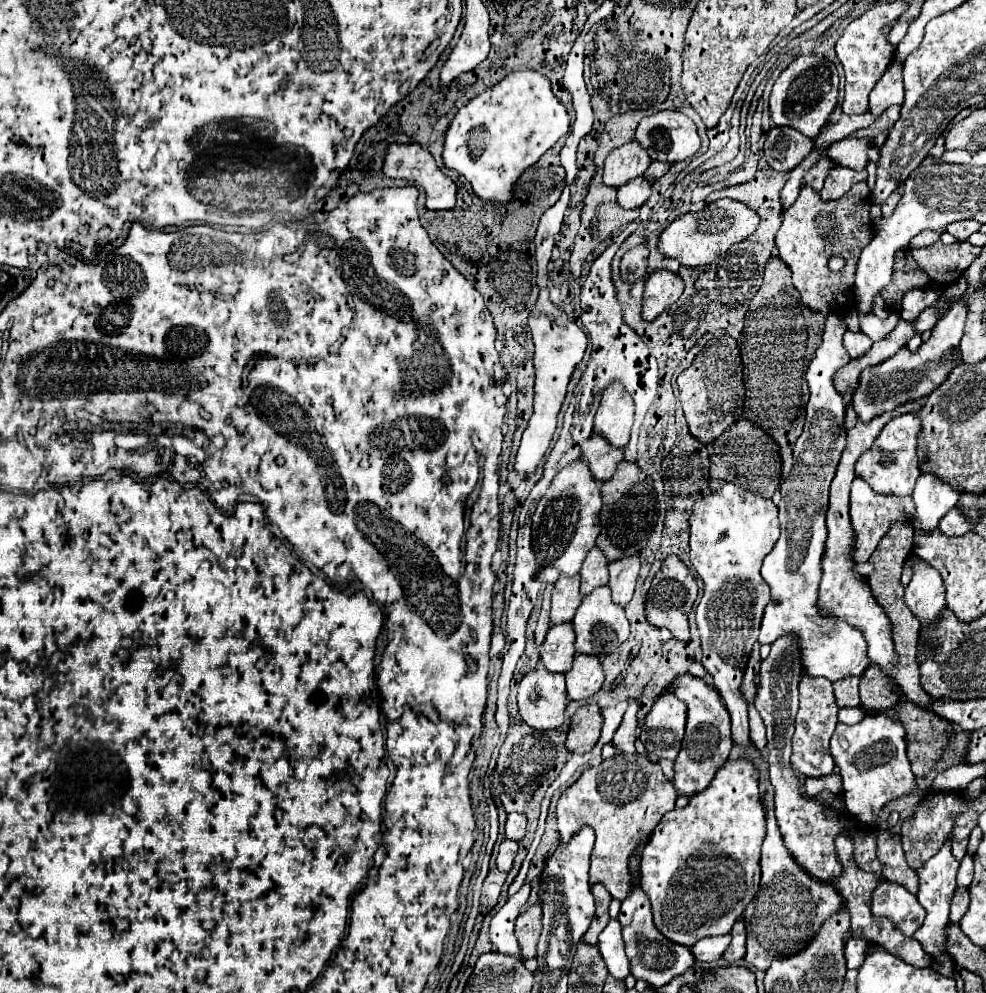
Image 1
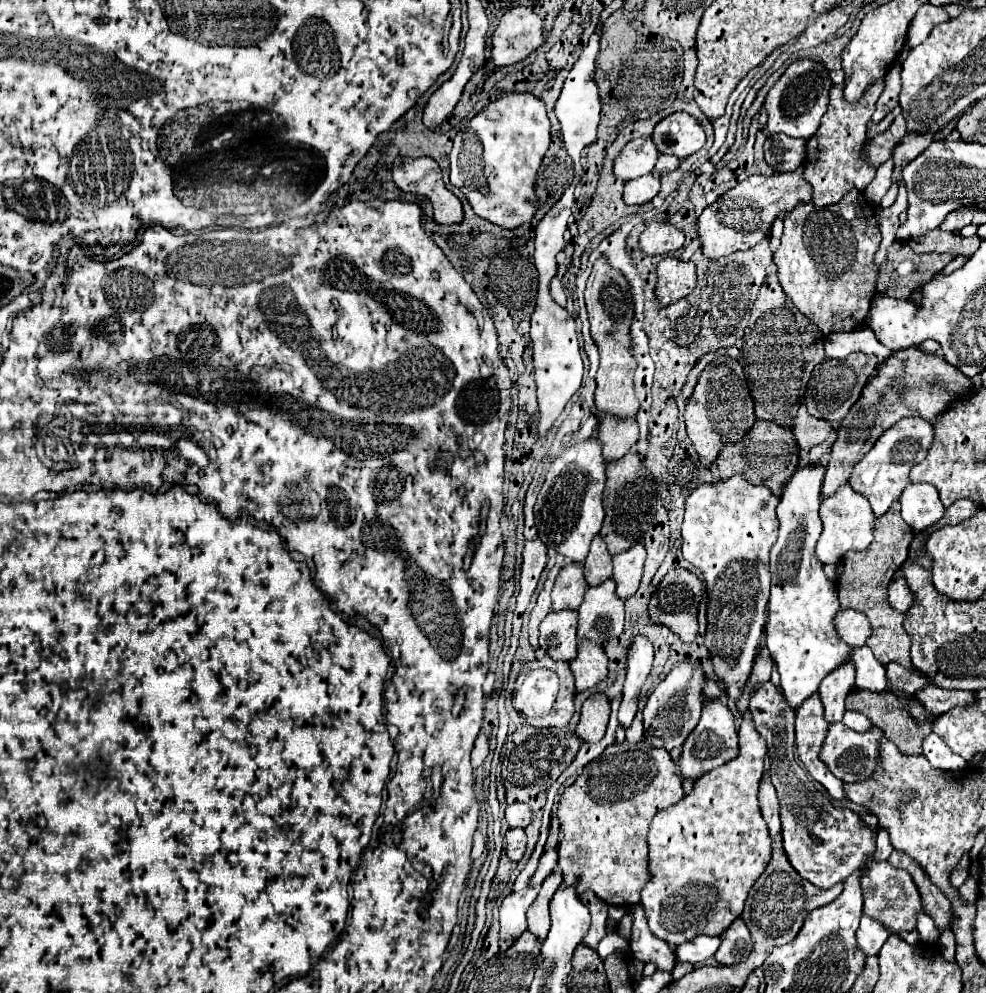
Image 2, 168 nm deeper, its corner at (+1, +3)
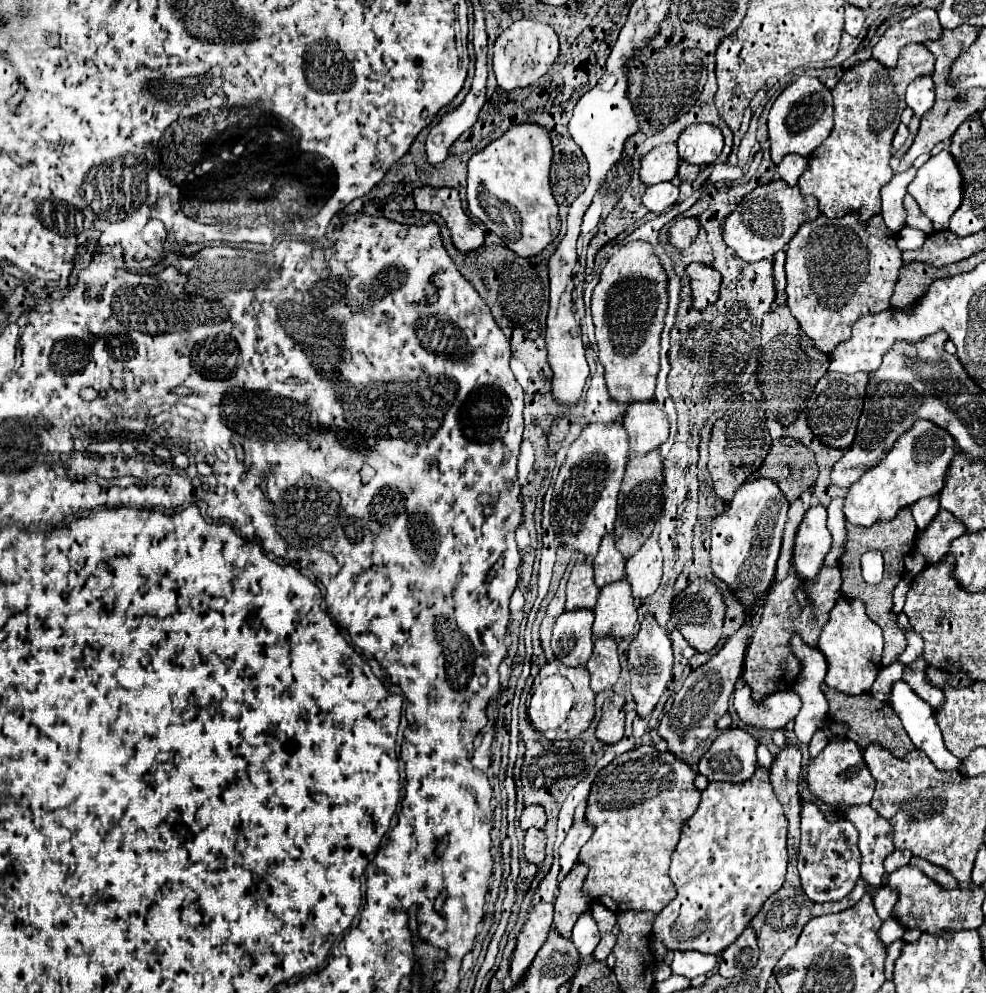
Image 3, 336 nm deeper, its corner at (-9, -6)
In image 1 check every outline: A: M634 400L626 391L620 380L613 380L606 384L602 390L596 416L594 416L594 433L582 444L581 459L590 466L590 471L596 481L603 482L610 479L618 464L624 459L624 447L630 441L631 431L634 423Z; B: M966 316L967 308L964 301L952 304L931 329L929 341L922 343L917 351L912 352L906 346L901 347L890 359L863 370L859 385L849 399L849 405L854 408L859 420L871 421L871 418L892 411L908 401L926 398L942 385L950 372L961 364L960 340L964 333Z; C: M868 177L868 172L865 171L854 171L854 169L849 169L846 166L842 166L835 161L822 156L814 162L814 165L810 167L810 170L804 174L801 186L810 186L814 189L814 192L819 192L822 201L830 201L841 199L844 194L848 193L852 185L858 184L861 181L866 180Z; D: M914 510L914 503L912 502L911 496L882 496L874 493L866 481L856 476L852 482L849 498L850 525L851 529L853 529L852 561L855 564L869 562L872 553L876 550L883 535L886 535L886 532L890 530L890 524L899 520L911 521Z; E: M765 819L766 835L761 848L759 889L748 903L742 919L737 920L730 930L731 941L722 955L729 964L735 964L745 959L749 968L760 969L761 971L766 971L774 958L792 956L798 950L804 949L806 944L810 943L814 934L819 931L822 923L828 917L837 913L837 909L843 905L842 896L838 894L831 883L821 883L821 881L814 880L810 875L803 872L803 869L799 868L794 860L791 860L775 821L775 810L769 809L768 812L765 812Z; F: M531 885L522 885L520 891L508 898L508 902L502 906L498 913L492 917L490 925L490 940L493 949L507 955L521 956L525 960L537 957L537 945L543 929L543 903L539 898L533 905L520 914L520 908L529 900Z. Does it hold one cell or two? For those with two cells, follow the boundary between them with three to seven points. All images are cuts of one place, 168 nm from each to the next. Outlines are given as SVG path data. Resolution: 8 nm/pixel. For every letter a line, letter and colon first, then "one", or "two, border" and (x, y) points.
A: two, border (594, 432), (598, 432), (610, 443), (622, 448)
B: one
C: two, border (835, 162), (834, 166), (825, 175), (820, 192)
D: one
E: two, border (742, 919), (744, 920), (746, 930), (746, 952), (743, 956), (744, 958)
F: two, border (519, 913), (515, 918), (514, 936), (519, 944), (520, 954)

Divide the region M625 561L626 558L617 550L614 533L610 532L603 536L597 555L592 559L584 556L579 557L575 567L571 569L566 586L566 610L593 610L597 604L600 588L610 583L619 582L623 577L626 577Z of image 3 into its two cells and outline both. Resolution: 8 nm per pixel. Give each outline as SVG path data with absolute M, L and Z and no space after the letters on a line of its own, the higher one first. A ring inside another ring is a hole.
M614 533L603 536L599 552L592 558L596 587L602 588L625 578L625 561L626 558L617 550Z
M584 556L577 559L575 567L571 569L566 590L566 610L593 610L600 587L596 587L594 582L592 559Z

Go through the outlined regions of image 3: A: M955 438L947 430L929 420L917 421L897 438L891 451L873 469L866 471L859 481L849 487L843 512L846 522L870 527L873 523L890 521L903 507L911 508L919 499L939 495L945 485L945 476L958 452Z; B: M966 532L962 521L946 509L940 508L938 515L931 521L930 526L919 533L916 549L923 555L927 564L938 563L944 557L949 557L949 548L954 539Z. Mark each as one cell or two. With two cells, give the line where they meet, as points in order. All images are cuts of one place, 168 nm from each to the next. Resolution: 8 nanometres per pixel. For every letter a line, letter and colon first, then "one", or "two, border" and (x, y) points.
A: one
B: one

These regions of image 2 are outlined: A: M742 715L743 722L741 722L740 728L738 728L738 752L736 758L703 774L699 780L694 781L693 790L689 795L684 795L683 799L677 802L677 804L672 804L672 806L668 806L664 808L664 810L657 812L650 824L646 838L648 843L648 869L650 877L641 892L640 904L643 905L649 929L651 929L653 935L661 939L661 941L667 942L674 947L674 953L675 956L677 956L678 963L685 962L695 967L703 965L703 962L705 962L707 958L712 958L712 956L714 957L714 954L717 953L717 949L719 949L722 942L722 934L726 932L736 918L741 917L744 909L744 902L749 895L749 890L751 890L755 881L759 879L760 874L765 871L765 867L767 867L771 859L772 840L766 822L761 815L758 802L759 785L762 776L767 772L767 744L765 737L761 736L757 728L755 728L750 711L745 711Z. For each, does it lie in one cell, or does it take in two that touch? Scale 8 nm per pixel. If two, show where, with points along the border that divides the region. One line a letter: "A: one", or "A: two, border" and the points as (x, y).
A: two, border (721, 936), (699, 934), (674, 947)

